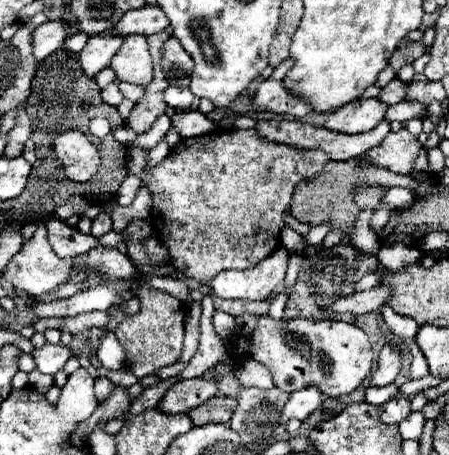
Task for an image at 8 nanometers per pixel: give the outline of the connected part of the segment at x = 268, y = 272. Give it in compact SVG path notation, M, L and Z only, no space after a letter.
M279 246L251 270L225 270L217 274L211 289L221 299L265 300L275 290L277 280L285 278L287 260L287 248Z

